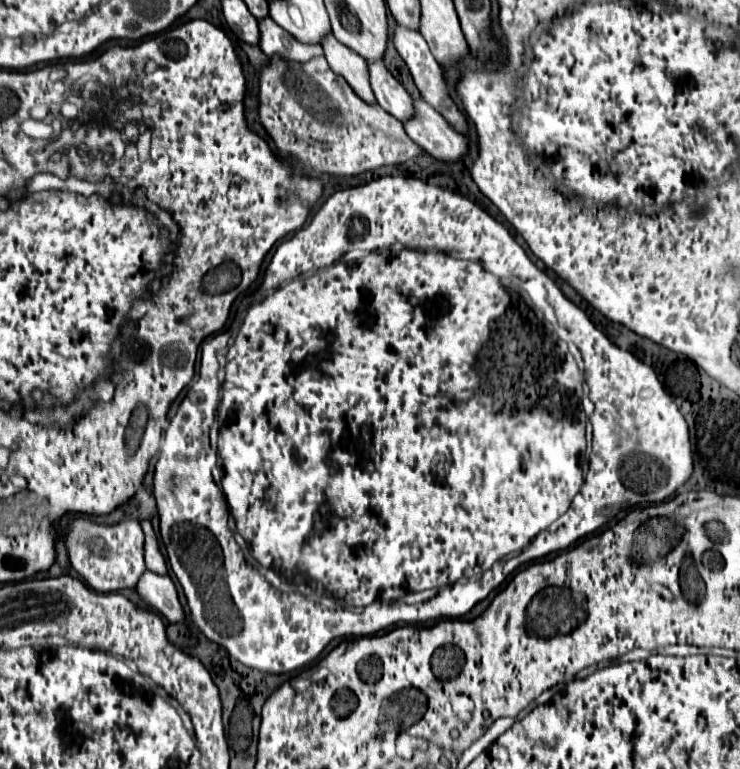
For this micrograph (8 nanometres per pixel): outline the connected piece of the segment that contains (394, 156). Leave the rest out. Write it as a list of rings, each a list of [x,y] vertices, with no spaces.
[[[273,58],[267,68],[261,70],[259,78],[259,114],[265,130],[273,136],[281,154],[297,158],[303,164],[303,170],[311,172],[317,166],[317,174],[337,174],[337,176],[357,176],[367,170],[375,170],[389,164],[403,164],[409,158],[425,154],[421,146],[417,146],[405,132],[403,124],[387,114],[377,104],[363,102],[345,78],[331,72],[325,58],[313,58],[311,62],[297,64],[297,62],[283,62]]]

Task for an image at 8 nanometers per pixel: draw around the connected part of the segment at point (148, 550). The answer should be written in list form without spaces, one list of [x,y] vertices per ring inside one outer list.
[[[147,520],[141,522],[141,526],[143,526],[143,532],[145,532],[145,562],[147,562],[147,568],[155,574],[167,574],[165,558],[161,554],[157,536],[153,532],[153,526]]]

